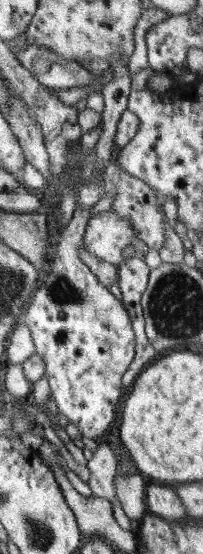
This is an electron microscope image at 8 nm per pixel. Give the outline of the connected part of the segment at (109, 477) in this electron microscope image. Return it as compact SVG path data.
M104 440L97 441L96 451L92 453L92 458L87 461L90 477L87 481L93 495L111 500L113 505L113 517L117 523L126 531L130 529L129 517L122 509L118 501L117 486L115 483L119 473L119 459L115 451L109 447L109 443Z

